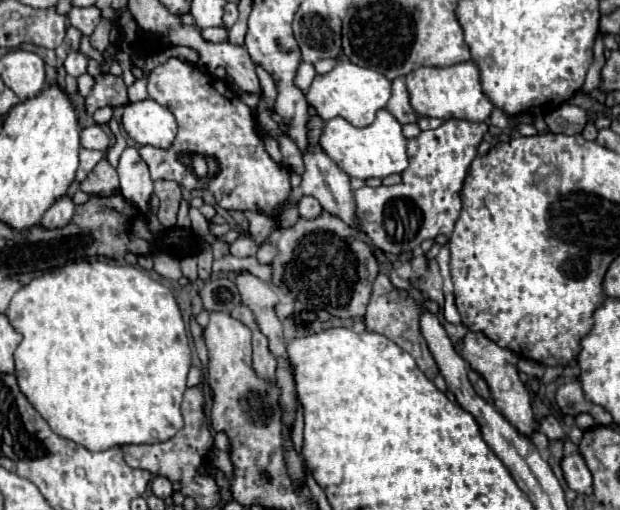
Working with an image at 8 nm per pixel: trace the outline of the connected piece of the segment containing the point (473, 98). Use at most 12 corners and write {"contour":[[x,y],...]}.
{"contour":[[472,61],[404,77],[420,117],[486,121]]}

